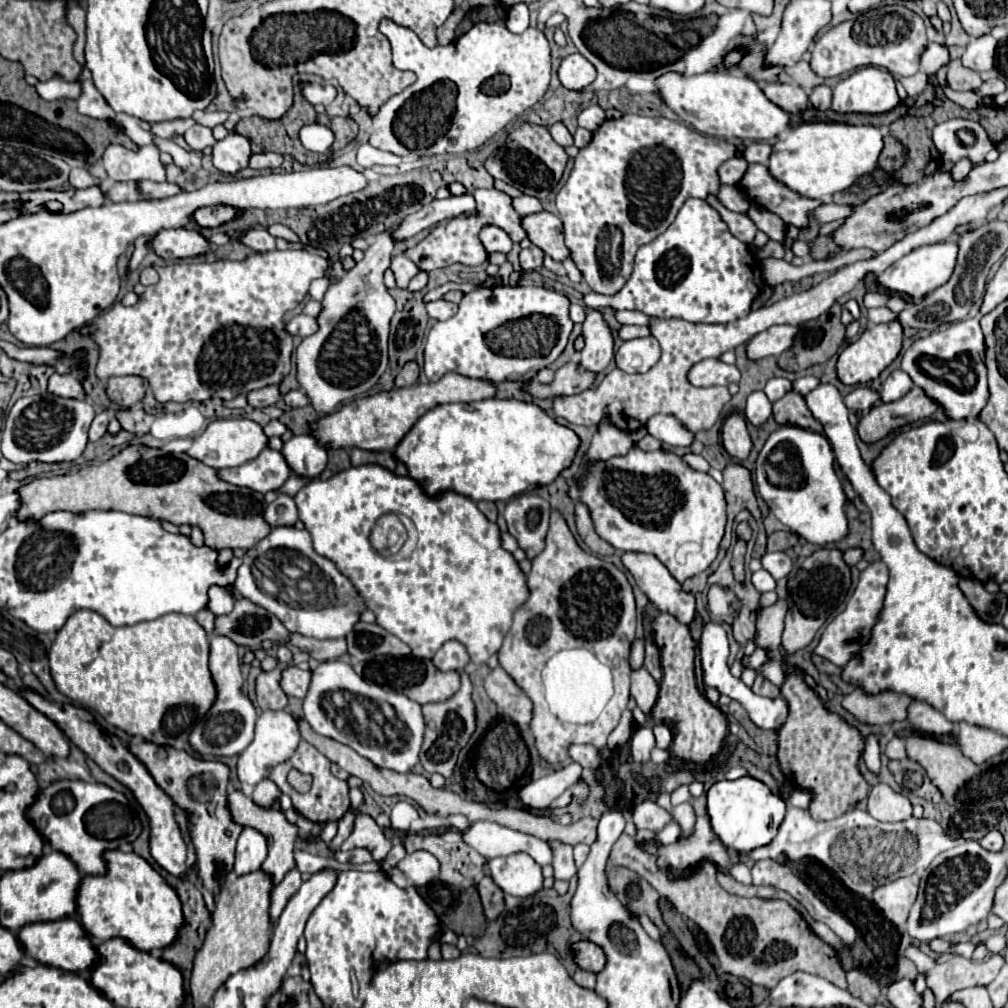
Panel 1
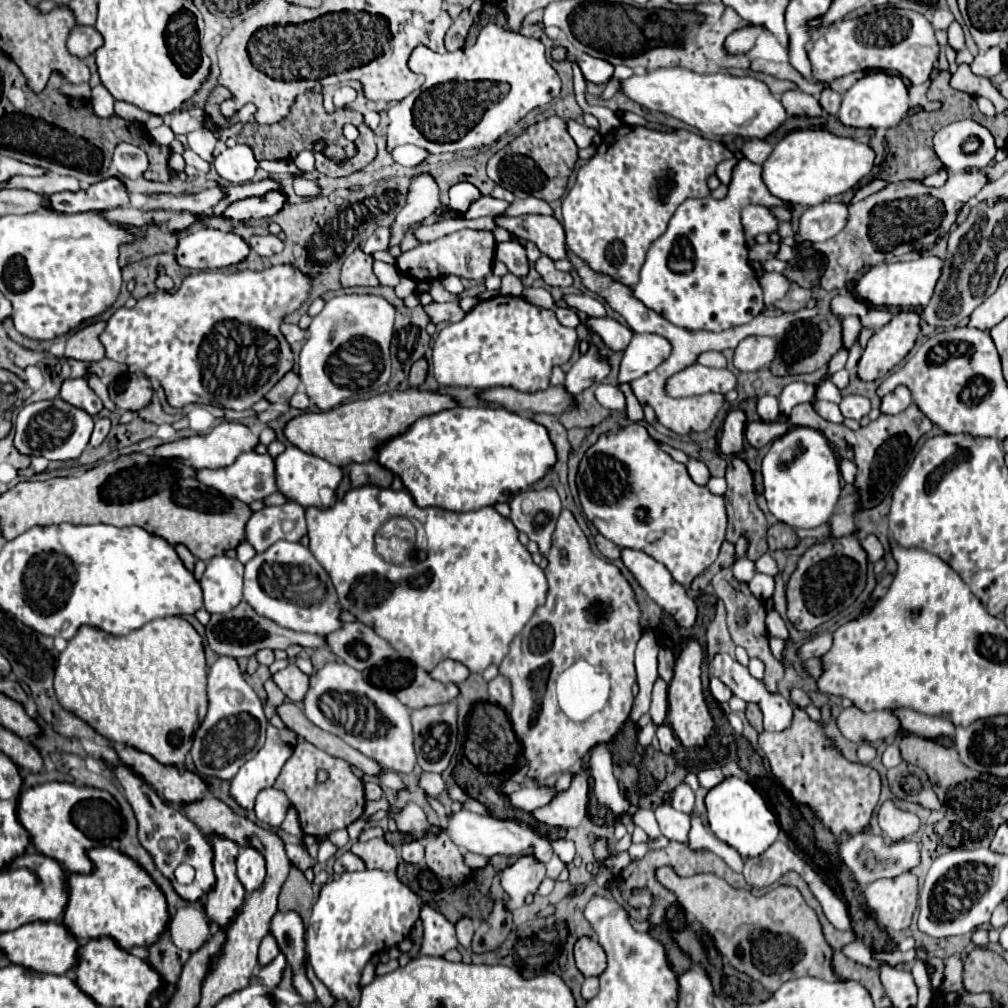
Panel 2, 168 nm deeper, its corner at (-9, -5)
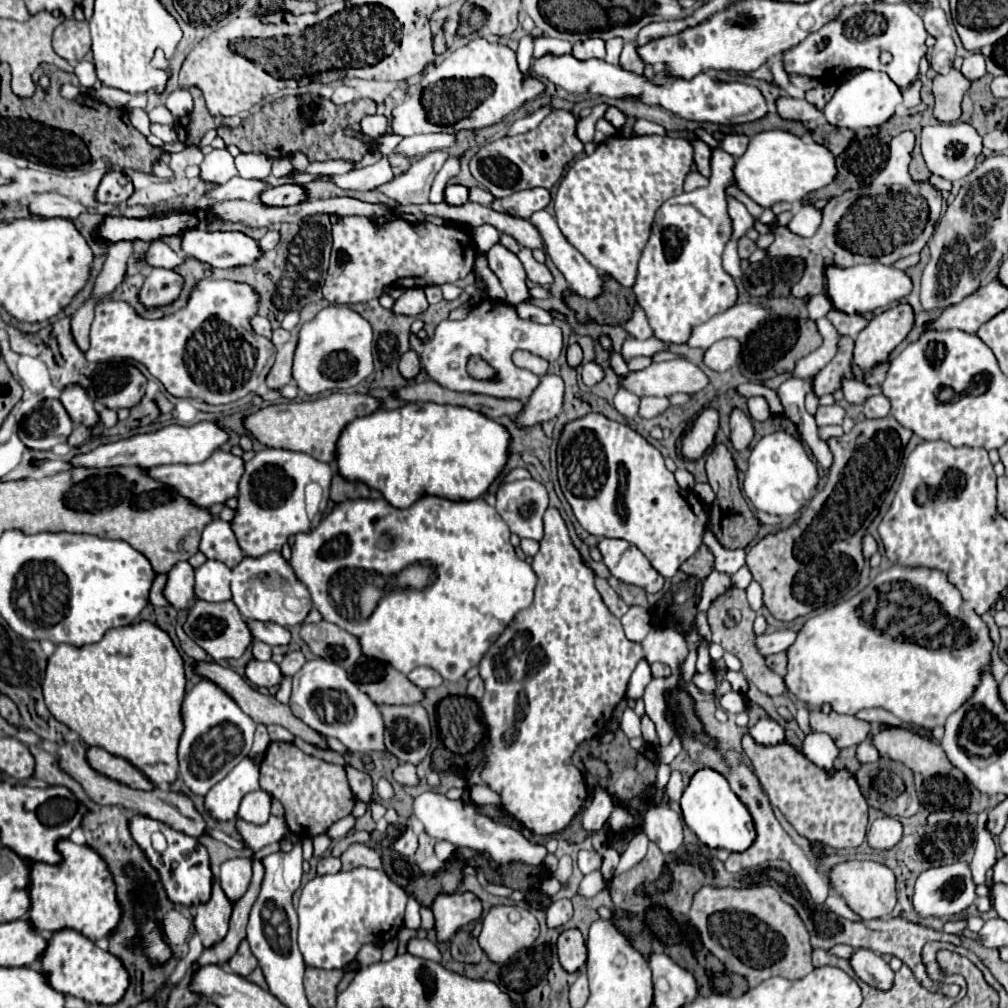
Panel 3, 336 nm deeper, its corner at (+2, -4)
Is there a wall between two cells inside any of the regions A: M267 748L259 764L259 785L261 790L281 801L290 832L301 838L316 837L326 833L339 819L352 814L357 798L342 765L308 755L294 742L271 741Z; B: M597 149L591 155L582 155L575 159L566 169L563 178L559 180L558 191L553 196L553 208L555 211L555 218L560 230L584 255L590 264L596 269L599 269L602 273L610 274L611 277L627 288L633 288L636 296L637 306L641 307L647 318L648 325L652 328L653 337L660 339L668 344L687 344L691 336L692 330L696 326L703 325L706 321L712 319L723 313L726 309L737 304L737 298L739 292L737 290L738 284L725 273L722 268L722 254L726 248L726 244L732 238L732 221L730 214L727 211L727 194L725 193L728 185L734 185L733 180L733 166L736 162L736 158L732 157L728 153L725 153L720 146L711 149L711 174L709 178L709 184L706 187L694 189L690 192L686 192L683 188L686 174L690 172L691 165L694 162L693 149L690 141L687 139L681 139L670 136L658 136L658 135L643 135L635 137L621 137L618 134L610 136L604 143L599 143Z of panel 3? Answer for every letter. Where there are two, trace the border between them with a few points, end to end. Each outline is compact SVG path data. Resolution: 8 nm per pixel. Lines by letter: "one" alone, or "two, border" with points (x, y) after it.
A: one
B: two, border (684, 191), (668, 198), (655, 211), (649, 235), (638, 259), (633, 287)

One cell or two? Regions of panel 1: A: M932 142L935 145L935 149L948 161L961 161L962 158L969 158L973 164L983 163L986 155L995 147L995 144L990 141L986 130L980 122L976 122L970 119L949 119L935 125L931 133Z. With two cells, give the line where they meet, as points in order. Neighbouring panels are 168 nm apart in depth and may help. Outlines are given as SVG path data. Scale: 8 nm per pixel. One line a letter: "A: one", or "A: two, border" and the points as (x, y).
A: one

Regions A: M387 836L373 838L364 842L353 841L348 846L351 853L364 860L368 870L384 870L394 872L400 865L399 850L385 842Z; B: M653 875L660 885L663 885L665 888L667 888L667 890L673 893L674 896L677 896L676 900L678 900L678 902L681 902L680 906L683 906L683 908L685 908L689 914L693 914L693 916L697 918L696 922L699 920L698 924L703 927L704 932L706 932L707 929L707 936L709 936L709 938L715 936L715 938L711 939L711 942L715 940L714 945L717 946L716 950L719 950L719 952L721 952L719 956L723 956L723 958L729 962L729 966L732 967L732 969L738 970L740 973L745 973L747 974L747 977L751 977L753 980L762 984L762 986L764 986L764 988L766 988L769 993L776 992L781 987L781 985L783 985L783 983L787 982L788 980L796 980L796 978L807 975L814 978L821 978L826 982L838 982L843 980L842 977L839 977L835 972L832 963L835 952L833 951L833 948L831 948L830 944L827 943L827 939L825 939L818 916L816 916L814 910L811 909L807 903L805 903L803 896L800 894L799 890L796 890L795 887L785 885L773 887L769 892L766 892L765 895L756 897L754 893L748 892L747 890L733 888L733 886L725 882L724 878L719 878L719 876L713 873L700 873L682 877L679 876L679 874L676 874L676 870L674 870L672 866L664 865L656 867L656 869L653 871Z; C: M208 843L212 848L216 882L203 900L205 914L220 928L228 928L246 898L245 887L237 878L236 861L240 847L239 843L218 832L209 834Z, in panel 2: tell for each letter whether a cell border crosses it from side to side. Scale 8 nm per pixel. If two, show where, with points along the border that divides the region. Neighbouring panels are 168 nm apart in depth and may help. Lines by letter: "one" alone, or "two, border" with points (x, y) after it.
A: one
B: one
C: one

